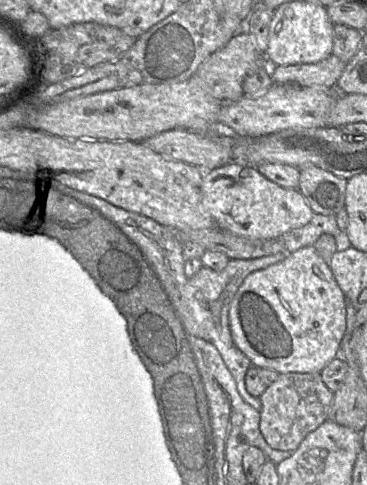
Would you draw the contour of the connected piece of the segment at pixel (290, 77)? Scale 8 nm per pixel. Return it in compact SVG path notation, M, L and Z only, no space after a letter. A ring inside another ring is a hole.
M334 54L316 63L271 65L271 78L277 84L336 89L346 62Z

